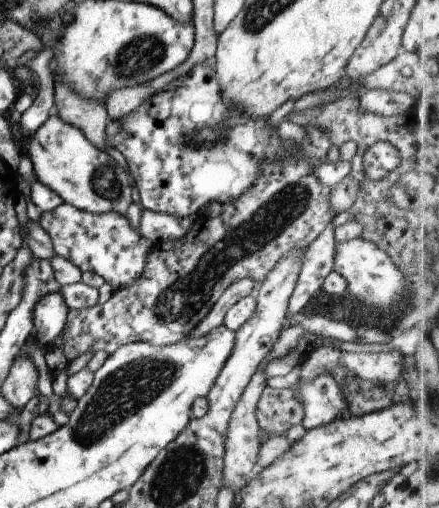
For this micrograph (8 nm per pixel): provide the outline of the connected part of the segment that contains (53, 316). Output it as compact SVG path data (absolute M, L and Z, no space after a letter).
M53 292L41 296L33 306L33 324L37 340L41 344L54 344L57 336L63 332L67 314L67 304L63 302L60 292Z

